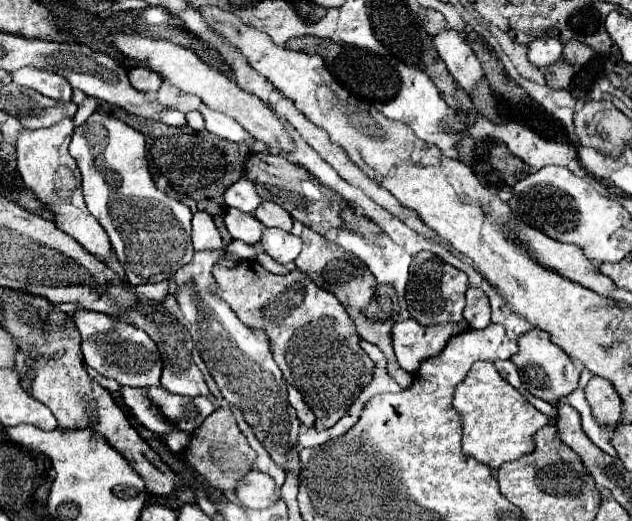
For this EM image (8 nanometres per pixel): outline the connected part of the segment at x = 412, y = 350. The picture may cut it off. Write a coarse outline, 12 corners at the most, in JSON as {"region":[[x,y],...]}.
{"region":[[393,326],[399,366],[411,374],[435,358],[465,326]]}

